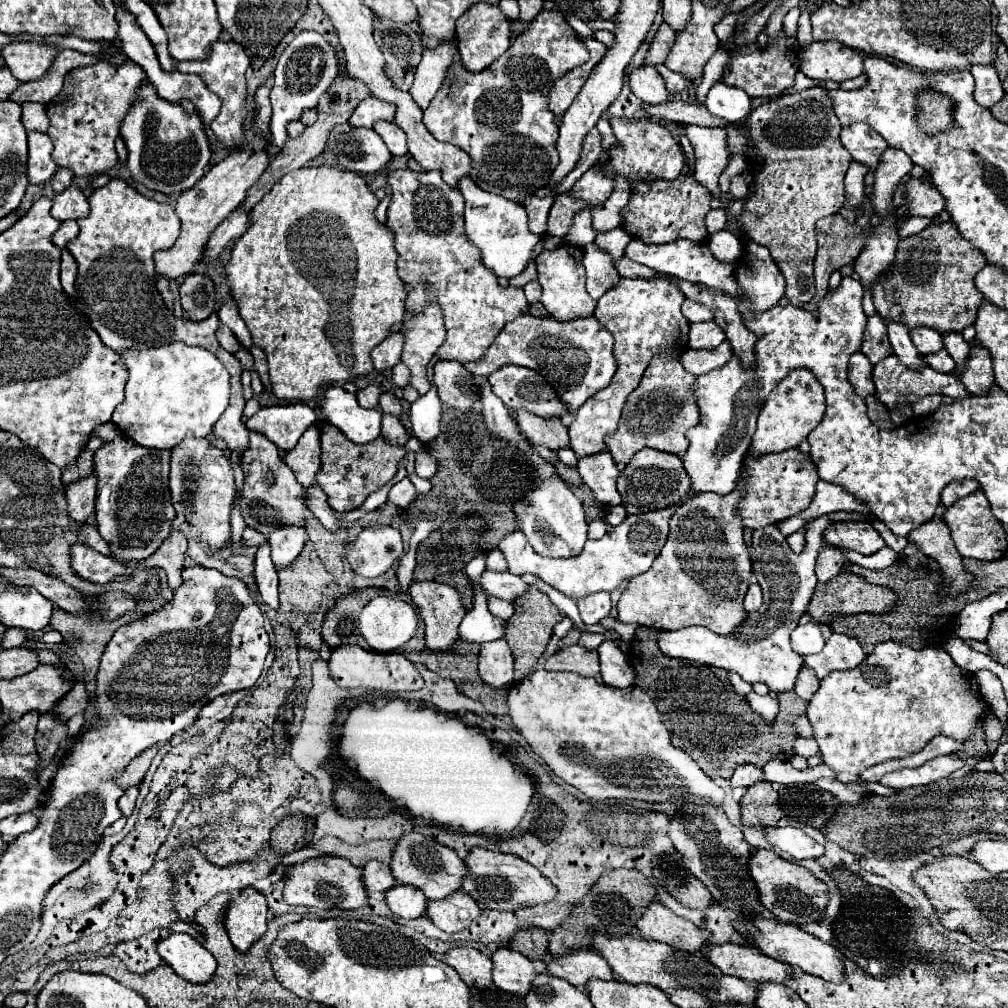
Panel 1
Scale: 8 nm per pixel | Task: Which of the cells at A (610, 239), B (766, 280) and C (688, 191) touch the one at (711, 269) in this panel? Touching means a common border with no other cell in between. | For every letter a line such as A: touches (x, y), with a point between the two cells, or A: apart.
A: touches (626, 245)
B: touches (737, 284)
C: touches (667, 243)

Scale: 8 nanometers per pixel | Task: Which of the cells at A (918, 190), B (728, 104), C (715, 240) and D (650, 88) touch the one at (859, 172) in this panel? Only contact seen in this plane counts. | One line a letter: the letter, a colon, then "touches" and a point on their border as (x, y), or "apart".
A: apart
B: apart
C: apart
D: apart

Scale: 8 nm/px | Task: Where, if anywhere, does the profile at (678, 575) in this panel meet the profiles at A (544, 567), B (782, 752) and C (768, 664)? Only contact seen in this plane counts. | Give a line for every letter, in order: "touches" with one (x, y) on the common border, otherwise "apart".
A: touches (662, 547)
B: touches (649, 627)
C: touches (707, 628)

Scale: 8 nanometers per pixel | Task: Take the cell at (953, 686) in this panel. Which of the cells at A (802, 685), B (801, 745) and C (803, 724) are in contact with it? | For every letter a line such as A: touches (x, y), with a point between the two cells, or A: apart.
A: touches (815, 692)
B: touches (817, 744)
C: touches (810, 723)

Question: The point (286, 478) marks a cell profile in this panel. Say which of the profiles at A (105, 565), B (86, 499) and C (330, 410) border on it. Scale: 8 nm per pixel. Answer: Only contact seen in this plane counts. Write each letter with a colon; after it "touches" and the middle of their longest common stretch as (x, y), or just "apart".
A: apart
B: apart
C: apart

